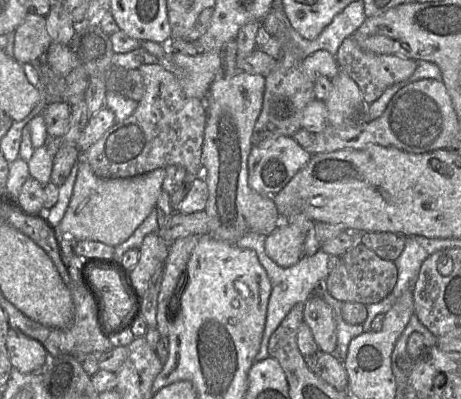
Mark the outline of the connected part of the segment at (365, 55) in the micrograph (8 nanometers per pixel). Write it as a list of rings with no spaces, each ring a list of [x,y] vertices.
[[[353,36],[343,40],[335,58],[339,69],[344,71],[357,83],[365,105],[376,101],[389,87],[407,80],[418,66],[418,62],[413,59],[365,51],[359,47]]]

